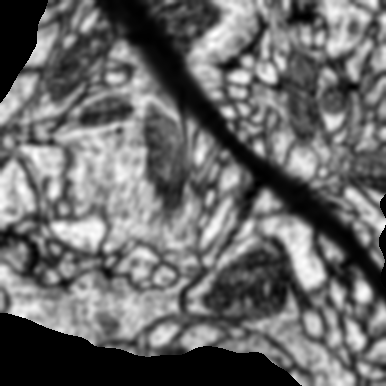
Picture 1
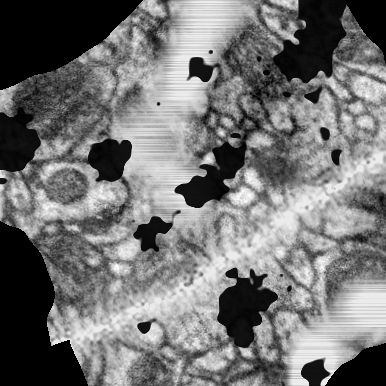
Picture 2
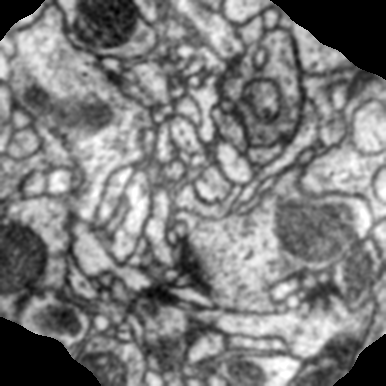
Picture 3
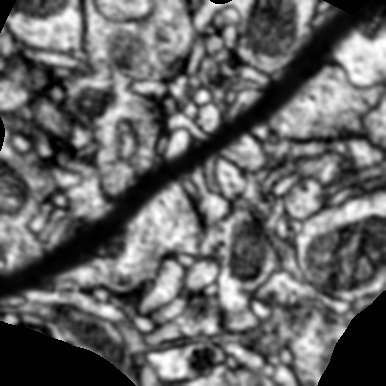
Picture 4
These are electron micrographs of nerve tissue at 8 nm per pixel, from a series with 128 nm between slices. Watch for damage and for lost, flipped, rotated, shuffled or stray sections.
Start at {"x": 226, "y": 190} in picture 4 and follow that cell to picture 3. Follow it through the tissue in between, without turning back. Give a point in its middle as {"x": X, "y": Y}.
{"x": 123, "y": 245}

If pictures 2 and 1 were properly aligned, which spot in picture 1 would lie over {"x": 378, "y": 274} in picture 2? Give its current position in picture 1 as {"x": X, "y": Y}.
{"x": 262, "y": 287}

